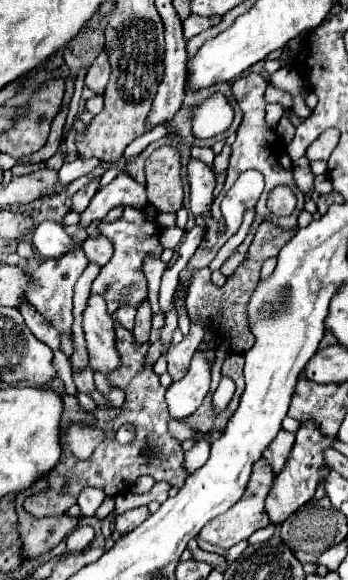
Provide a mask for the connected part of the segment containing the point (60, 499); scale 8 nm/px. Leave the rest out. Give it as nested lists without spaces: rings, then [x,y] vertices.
[[[118,322],[114,324],[114,330],[116,330],[120,366],[108,374],[108,382],[126,392],[126,406],[96,408],[92,414],[82,412],[82,418],[76,418],[76,420],[96,422],[98,426],[106,426],[110,430],[114,430],[114,426],[122,426],[124,422],[130,422],[136,430],[136,436],[130,444],[118,444],[114,440],[106,440],[106,442],[102,442],[102,446],[98,446],[98,450],[94,450],[94,454],[88,460],[78,460],[64,446],[60,462],[56,464],[56,468],[52,468],[52,472],[46,474],[46,480],[50,484],[48,490],[28,496],[24,500],[26,512],[30,512],[34,516],[54,516],[54,512],[66,512],[70,506],[76,504],[78,494],[86,486],[100,488],[108,496],[116,496],[116,494],[124,492],[124,486],[132,486],[136,482],[136,478],[142,474],[148,474],[154,480],[168,480],[172,486],[178,486],[178,488],[182,488],[182,484],[186,480],[186,472],[182,468],[180,442],[174,440],[166,430],[166,424],[170,420],[166,400],[164,400],[166,390],[160,386],[158,376],[150,368],[148,370],[140,368],[140,372],[132,378],[132,344],[134,344],[132,332],[122,328]]]

